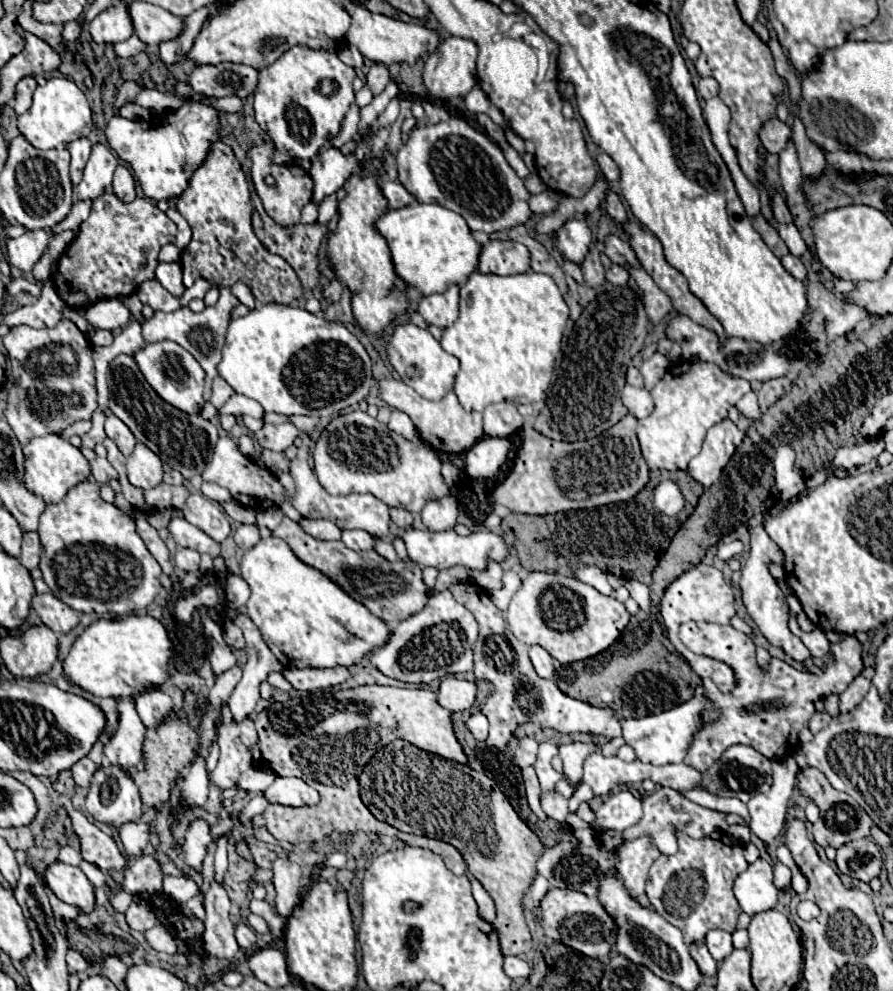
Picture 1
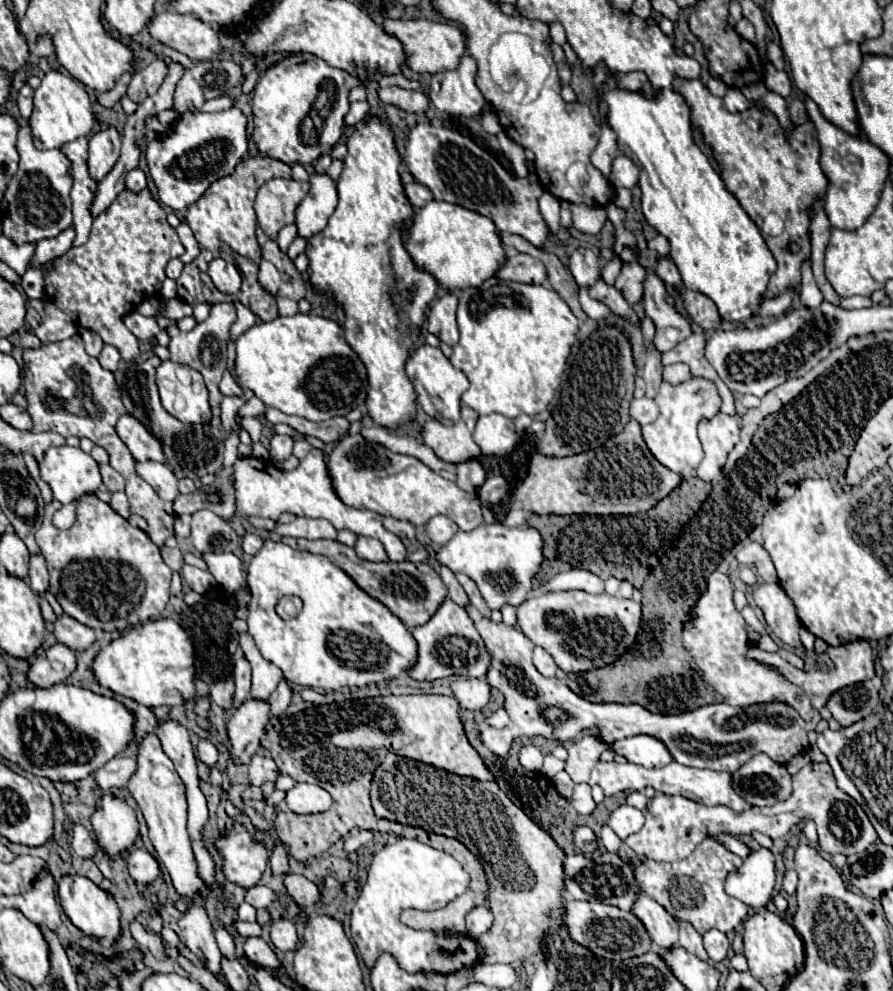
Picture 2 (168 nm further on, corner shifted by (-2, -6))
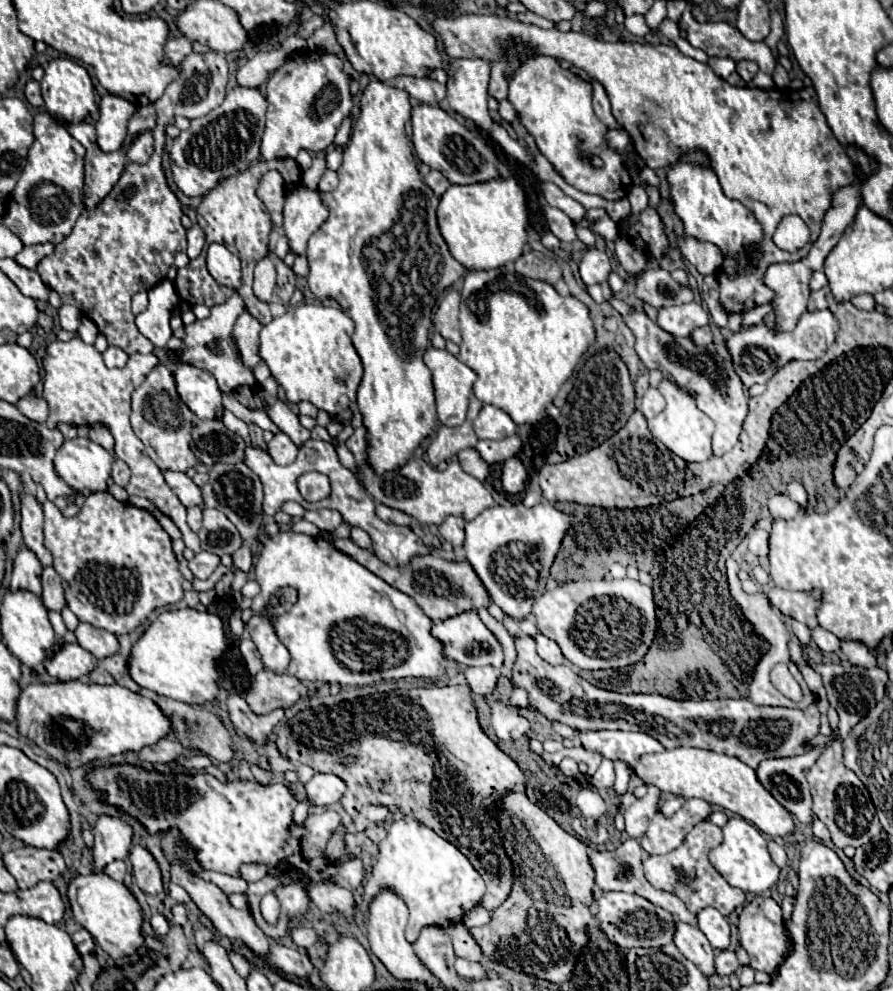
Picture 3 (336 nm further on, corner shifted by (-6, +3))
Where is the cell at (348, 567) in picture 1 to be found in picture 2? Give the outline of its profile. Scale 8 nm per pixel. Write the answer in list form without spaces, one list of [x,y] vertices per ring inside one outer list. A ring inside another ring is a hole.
[[[283,537],[283,543],[293,547],[293,549],[315,553],[315,555],[325,555],[327,559],[331,559],[331,563],[335,563],[341,571],[345,571],[359,585],[359,589],[363,589],[367,595],[371,595],[379,603],[383,603],[409,629],[427,623],[427,619],[437,611],[437,607],[441,605],[441,601],[447,595],[447,587],[443,585],[439,573],[435,573],[435,569],[431,565],[425,565],[425,563],[411,563],[411,561],[373,563],[373,561],[361,559],[355,553],[355,549],[341,545],[339,541],[329,541],[329,539],[307,541],[307,539]]]

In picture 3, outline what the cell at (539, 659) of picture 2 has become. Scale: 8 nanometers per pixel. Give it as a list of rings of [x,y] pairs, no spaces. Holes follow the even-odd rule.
[[[537,634],[535,642],[537,642],[537,654],[539,654],[545,662],[549,662],[549,664],[553,664],[553,666],[557,666],[557,664],[565,664],[565,662],[567,662],[565,656],[561,654],[559,646],[557,646],[553,640],[549,640],[547,636]]]

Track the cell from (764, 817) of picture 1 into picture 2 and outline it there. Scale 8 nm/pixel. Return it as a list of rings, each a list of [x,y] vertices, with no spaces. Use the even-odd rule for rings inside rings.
[[[761,847],[743,861],[741,869],[729,873],[725,881],[725,891],[727,895],[743,901],[747,907],[759,911],[771,901],[773,885],[775,885],[775,857],[769,849]]]

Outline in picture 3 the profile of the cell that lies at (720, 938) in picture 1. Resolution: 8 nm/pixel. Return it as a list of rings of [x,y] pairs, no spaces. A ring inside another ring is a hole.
[[[711,906],[703,908],[697,914],[697,924],[713,948],[725,950],[729,946],[729,924],[719,910],[715,910]]]

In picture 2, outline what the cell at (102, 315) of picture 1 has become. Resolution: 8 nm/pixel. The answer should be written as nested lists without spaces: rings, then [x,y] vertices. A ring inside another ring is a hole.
[[[137,311],[125,315],[125,327],[141,341],[151,341],[159,333],[155,317],[143,317]]]

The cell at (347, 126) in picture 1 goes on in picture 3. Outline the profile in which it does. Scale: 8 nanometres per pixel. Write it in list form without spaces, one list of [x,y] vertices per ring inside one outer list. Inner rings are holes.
[[[317,156],[317,158],[313,160],[313,166],[303,172],[303,186],[305,186],[305,188],[317,188],[319,178],[321,178],[323,172],[325,172],[325,160],[323,160],[321,156]]]

